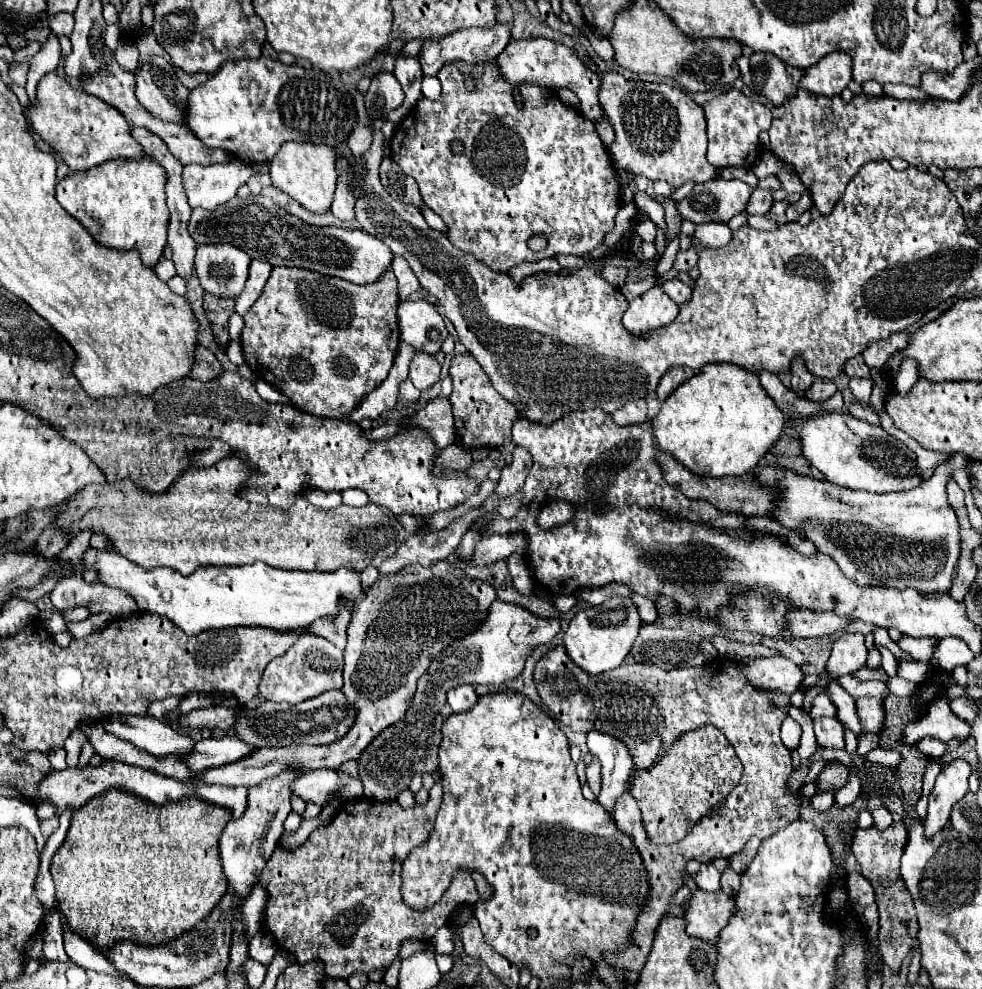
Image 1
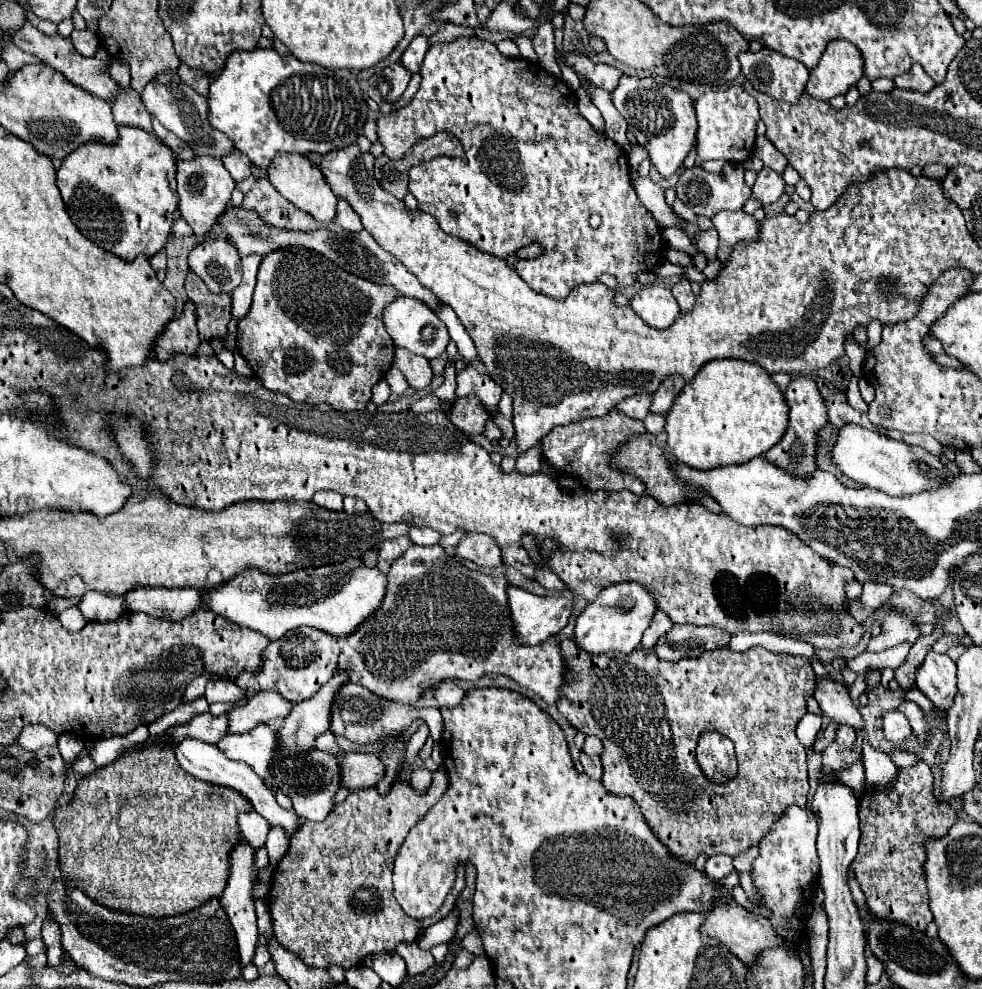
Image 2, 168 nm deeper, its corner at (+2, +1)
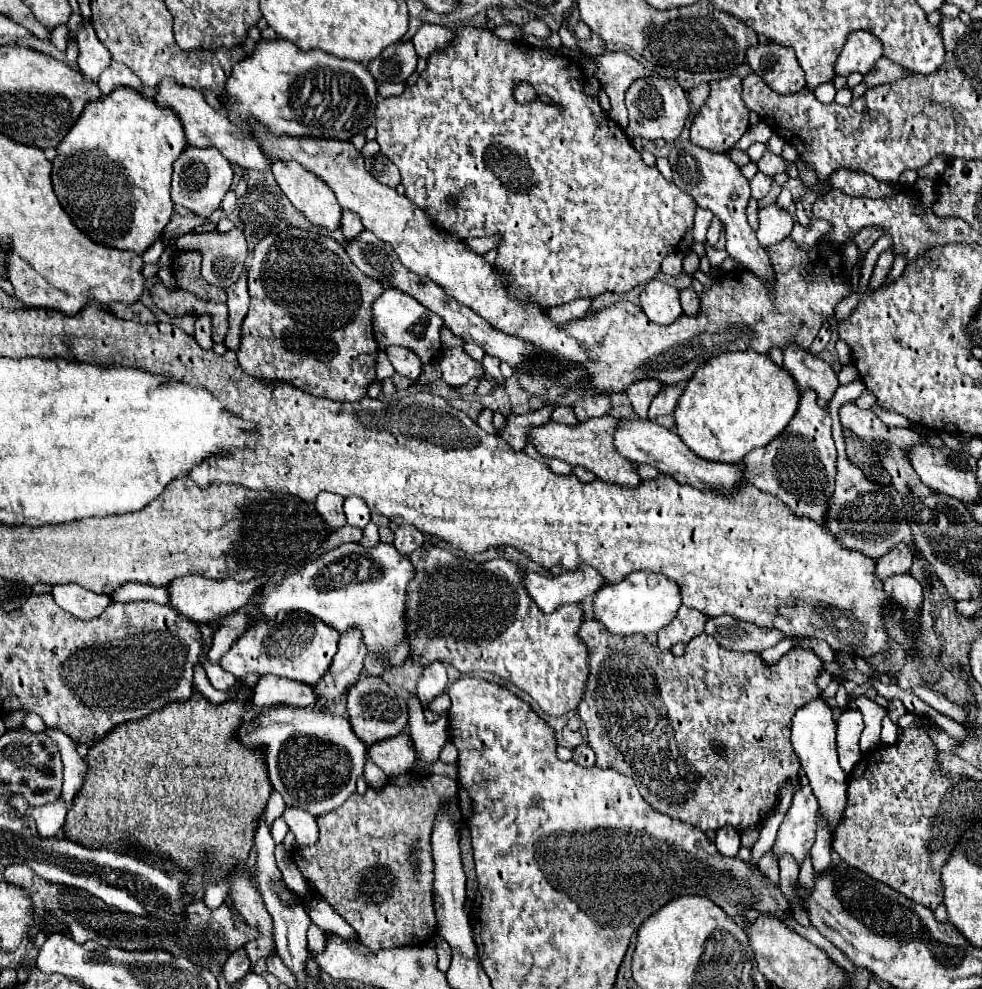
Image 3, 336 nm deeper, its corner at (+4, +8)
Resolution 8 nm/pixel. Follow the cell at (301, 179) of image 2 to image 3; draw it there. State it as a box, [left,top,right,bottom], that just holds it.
[271,162,341,230]

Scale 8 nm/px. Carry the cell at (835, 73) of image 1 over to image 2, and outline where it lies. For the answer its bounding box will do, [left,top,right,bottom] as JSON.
[805,41,863,101]

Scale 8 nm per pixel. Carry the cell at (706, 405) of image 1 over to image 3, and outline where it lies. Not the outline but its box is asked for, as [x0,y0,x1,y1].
[675,350,799,464]

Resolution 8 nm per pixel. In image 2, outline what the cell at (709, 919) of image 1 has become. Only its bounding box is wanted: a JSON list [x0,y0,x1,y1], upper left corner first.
[701,897,783,963]

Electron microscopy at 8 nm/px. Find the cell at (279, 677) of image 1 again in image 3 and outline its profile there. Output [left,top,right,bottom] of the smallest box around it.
[219,612,339,684]

